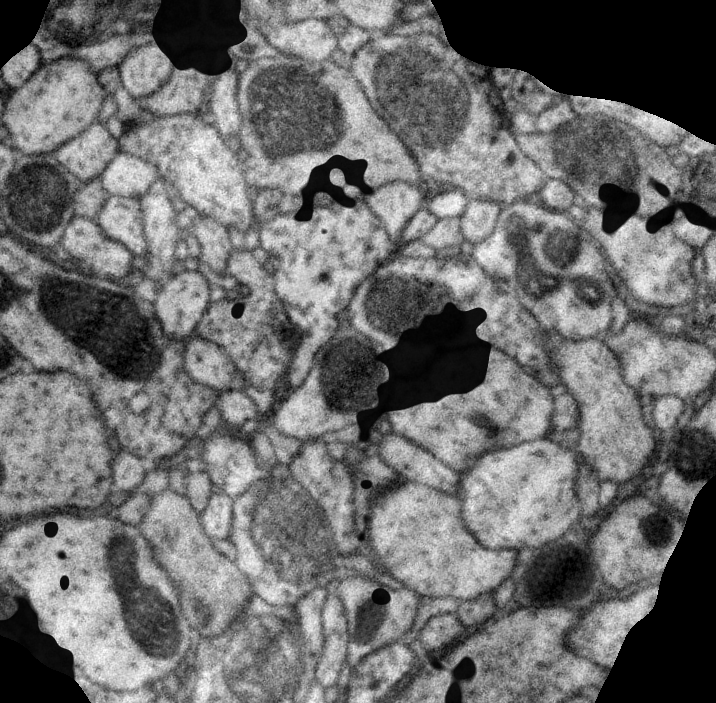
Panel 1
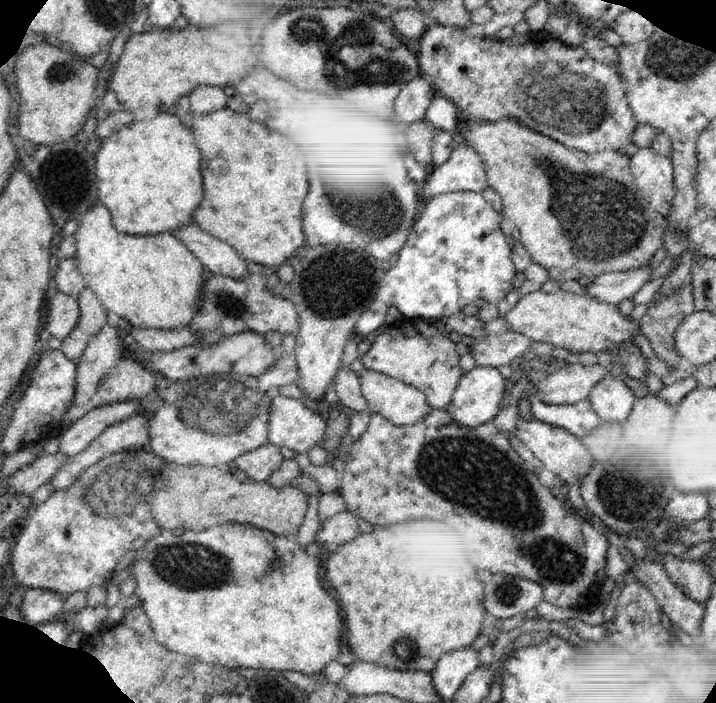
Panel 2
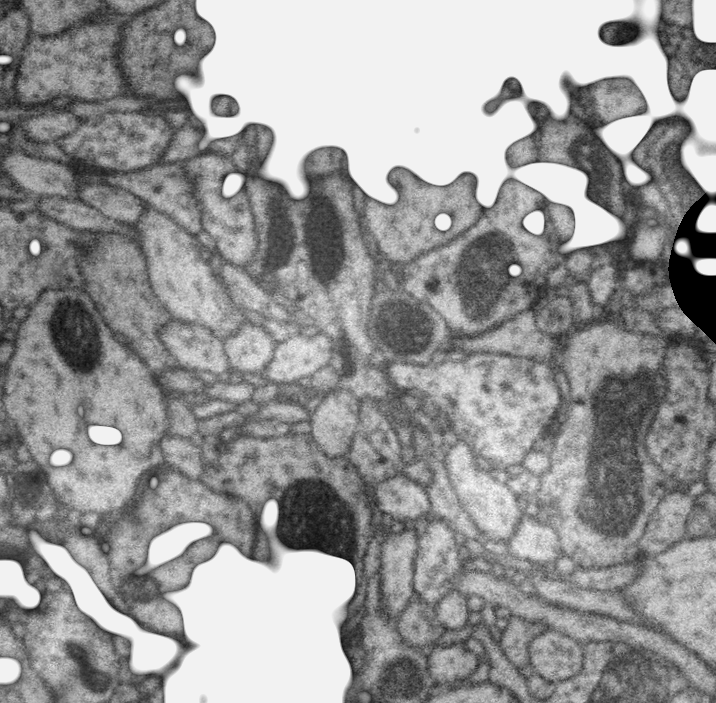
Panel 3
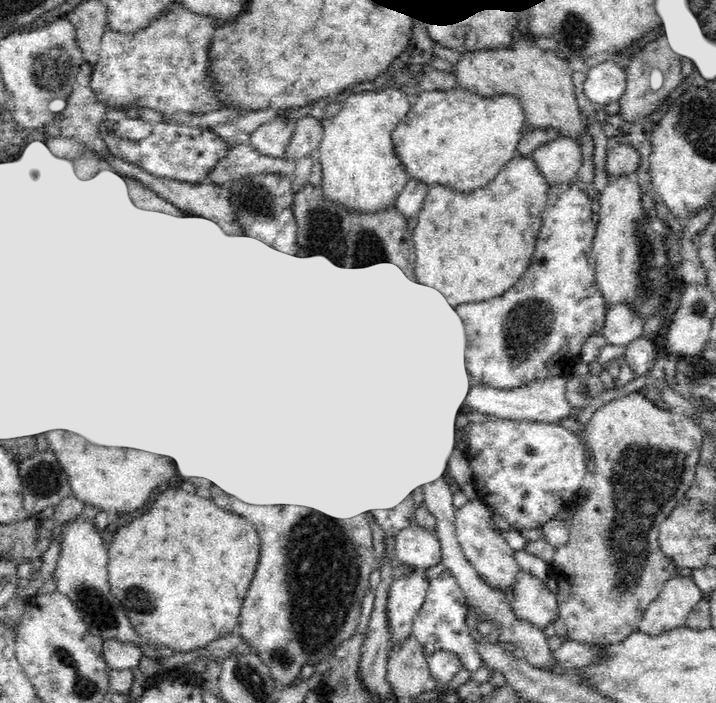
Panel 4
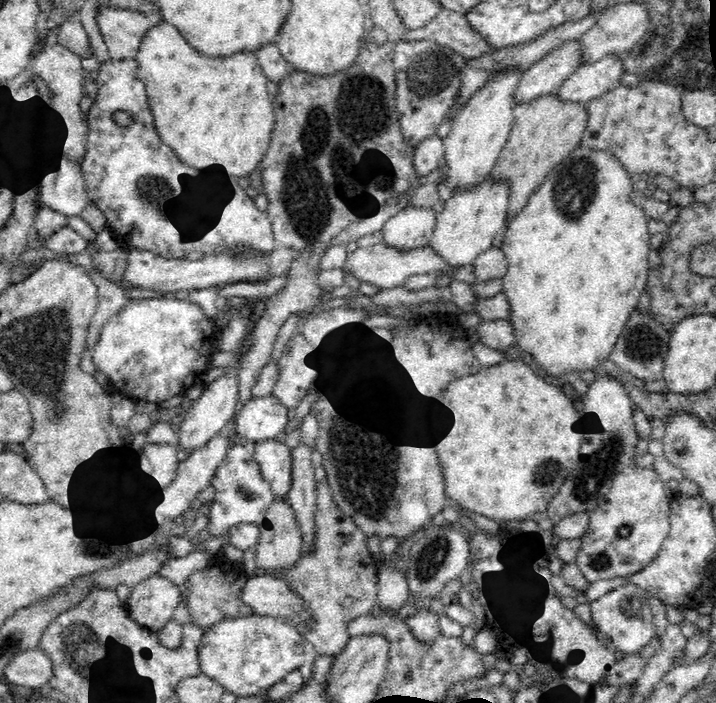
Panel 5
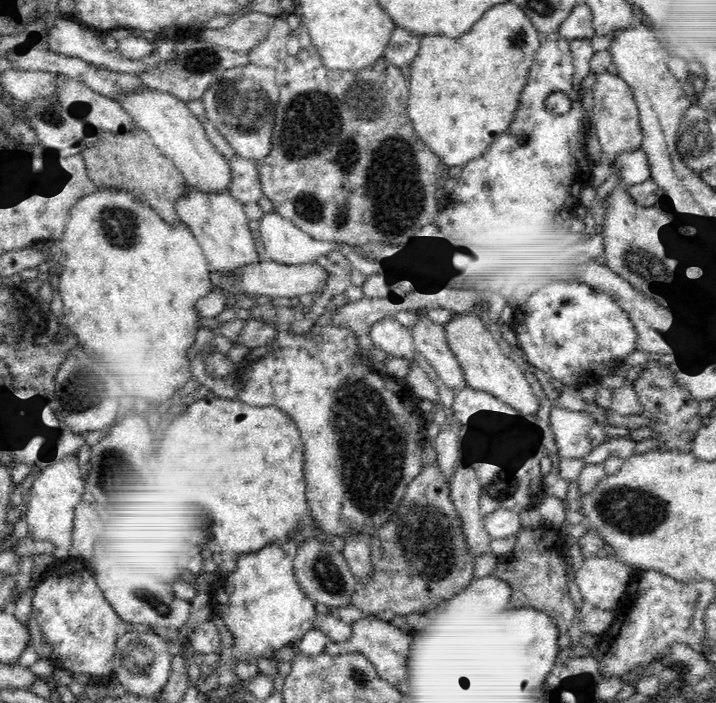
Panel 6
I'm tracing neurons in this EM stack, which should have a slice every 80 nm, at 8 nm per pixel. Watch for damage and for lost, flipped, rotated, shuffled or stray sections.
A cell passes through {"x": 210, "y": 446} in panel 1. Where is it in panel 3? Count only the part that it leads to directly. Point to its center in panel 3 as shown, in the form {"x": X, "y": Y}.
{"x": 250, "y": 348}

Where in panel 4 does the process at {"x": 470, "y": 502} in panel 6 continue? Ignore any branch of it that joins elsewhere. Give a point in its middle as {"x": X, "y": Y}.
{"x": 407, "y": 674}

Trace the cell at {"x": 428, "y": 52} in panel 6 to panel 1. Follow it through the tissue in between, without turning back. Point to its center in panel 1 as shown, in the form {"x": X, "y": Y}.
{"x": 468, "y": 401}

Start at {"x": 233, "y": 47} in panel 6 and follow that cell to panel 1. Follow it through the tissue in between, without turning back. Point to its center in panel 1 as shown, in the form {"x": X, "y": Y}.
{"x": 439, "y": 631}

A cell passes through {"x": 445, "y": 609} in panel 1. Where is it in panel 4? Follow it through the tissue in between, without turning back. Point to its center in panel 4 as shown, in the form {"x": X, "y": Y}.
{"x": 240, "y": 160}

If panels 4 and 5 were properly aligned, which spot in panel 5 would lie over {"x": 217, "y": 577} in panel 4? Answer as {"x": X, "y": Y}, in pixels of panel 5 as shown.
{"x": 470, "y": 450}

